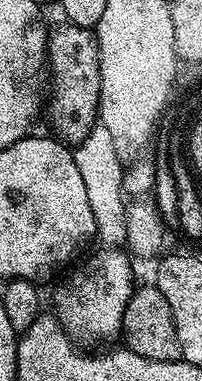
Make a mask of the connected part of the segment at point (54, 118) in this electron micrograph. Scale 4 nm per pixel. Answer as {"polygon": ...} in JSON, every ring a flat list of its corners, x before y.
{"polygon":[[63,25,48,36,47,74,51,88,46,99,46,119,52,122,57,136,65,144,75,145,85,139,97,126,100,113,100,46,87,27]]}

